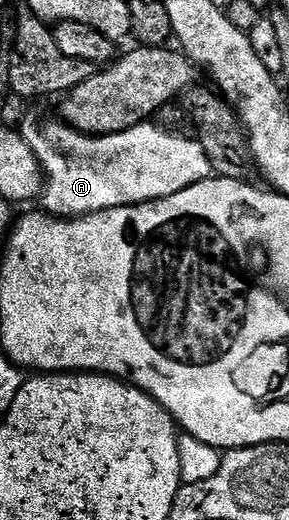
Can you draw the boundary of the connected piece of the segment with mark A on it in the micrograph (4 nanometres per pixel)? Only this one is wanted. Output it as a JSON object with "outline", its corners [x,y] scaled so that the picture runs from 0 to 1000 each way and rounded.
{"outline":[[[97,231],[69,242],[69,256],[145,317],[156,350],[138,388],[159,394],[149,396],[156,410],[194,419],[287,419],[298,412],[339,412],[353,404],[536,388],[609,369],[637,369],[637,362],[699,350],[734,335],[727,302],[713,298],[696,271],[564,250],[543,238],[495,238],[398,258],[280,258],[211,231]]]}

